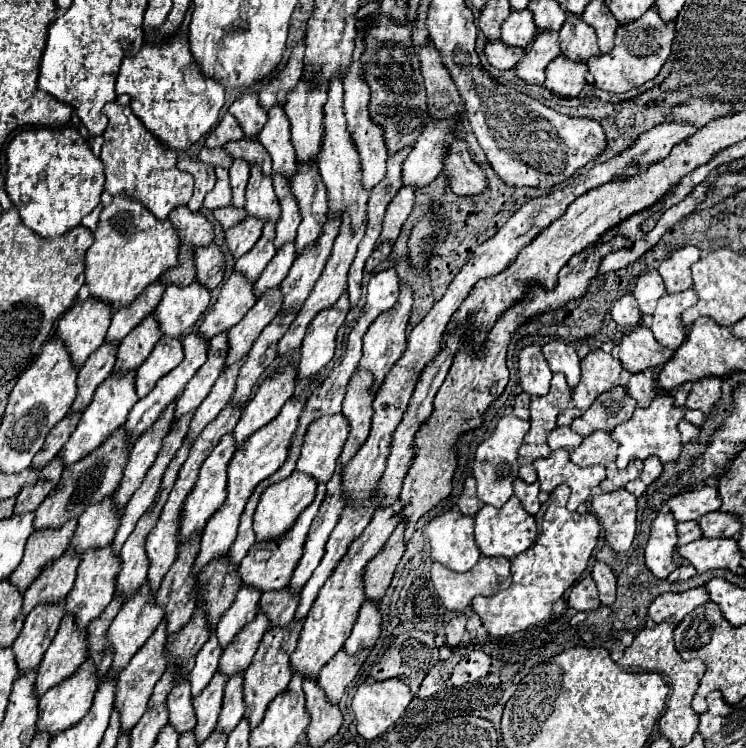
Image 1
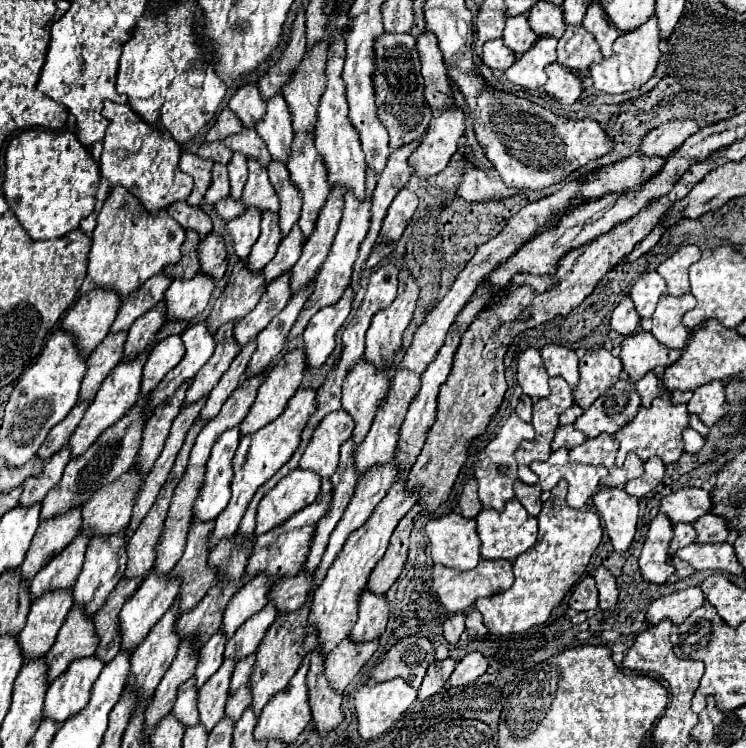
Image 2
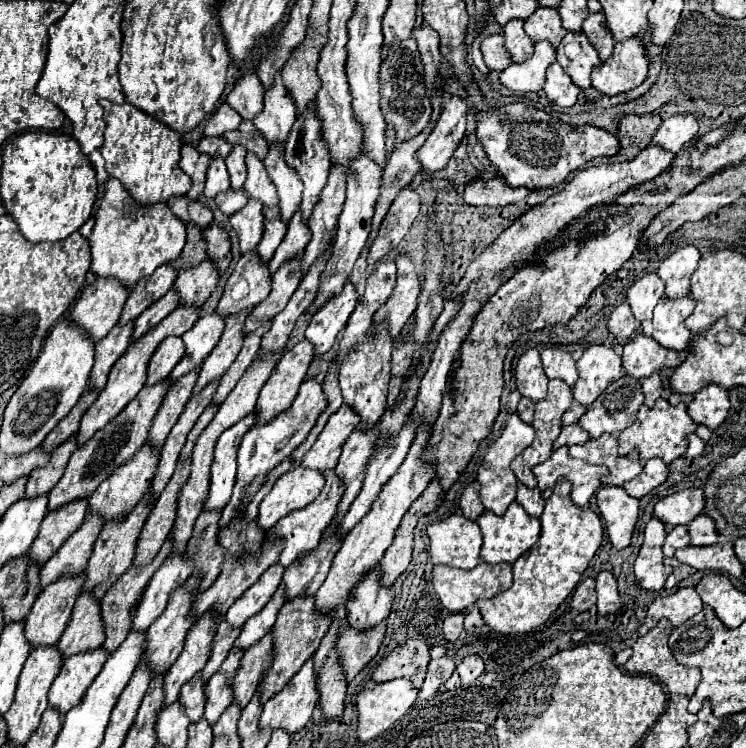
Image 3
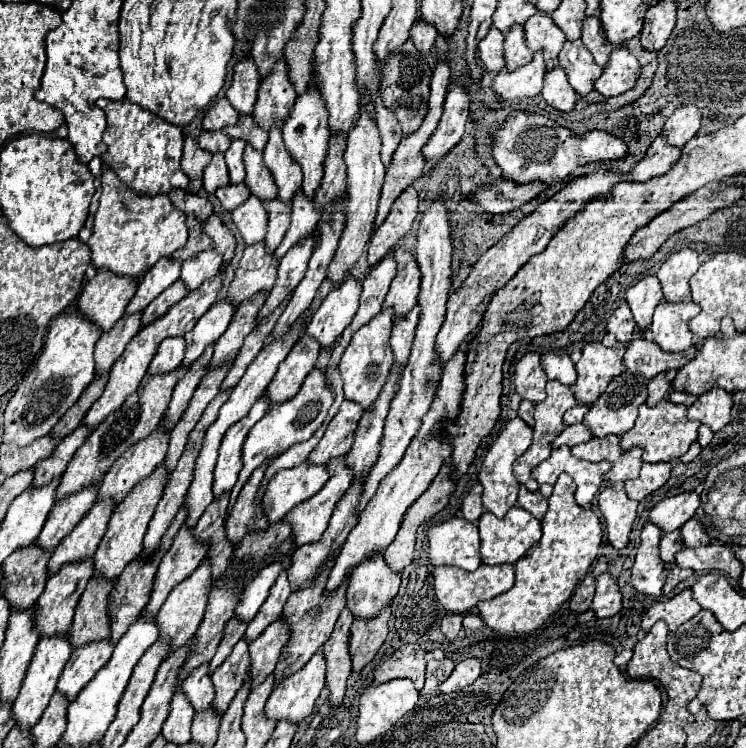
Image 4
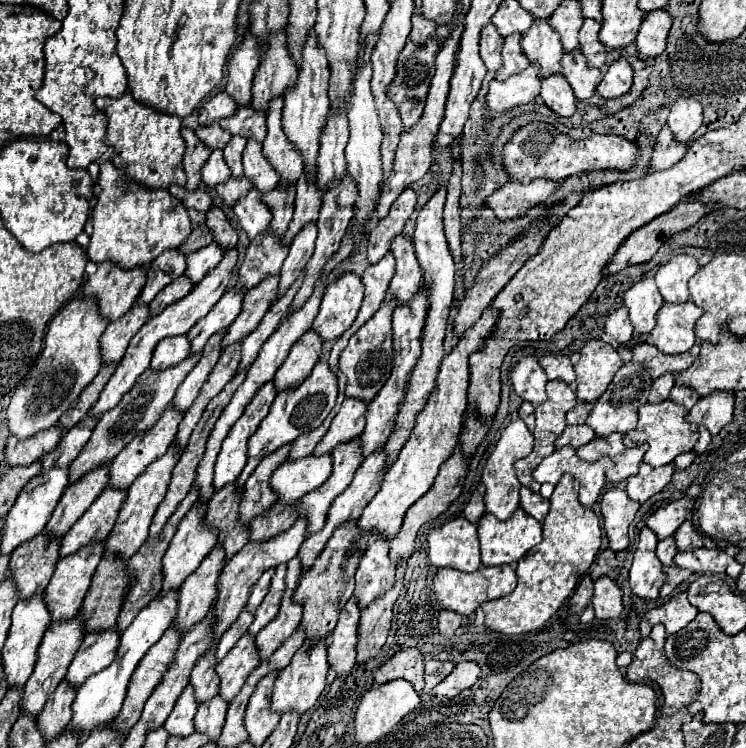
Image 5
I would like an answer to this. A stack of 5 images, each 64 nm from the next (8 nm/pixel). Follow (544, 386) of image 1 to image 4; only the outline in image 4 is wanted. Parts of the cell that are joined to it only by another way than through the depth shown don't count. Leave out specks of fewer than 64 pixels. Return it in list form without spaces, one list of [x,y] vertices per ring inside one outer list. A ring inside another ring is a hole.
[[[528,352],[514,366],[514,388],[524,400],[542,402],[546,398],[546,390],[544,390],[546,382],[548,378],[542,372],[538,354]]]

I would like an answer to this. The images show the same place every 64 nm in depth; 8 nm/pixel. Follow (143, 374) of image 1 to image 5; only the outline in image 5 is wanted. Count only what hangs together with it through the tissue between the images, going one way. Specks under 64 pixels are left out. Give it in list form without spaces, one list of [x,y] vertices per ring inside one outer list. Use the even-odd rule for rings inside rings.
[[[188,336],[164,338],[154,348],[150,366],[154,370],[166,370],[166,368],[176,366],[178,362],[182,362],[188,354],[190,354],[190,340],[188,340]]]

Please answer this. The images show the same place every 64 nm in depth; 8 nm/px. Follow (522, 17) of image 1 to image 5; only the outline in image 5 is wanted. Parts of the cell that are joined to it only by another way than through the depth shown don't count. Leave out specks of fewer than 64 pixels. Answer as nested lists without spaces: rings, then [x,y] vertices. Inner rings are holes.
[[[520,34],[506,36],[504,48],[502,48],[502,68],[496,72],[496,80],[506,80],[512,74],[518,74],[528,66],[530,66],[530,62],[520,48]]]

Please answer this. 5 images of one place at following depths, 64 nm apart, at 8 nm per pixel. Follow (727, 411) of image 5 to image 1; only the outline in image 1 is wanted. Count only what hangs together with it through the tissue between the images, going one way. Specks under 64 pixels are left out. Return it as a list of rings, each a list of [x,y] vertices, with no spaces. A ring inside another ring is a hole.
[[[704,378],[700,382],[694,382],[692,392],[686,400],[686,408],[700,410],[708,418],[718,400],[720,400],[720,380],[718,378]]]

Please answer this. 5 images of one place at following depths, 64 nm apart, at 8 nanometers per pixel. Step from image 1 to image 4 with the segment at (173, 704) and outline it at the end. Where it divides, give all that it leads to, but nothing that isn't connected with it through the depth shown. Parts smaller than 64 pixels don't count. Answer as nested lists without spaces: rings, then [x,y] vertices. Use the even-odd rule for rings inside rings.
[[[202,664],[200,668],[196,668],[196,672],[192,672],[192,676],[188,676],[188,680],[184,680],[182,692],[188,696],[188,700],[196,712],[200,712],[212,704],[214,688],[212,688],[208,664]]]

